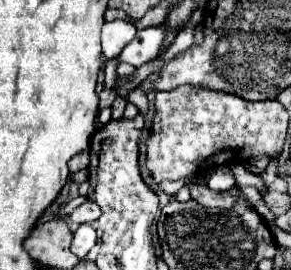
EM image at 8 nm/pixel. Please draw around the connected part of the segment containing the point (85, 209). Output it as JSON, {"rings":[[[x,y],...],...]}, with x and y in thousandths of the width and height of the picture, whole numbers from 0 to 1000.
{"rings":[[[302,737],[289,759],[275,759],[268,774],[254,774],[254,781],[241,789],[241,811],[247,811],[254,826],[316,826],[316,819],[330,819],[344,796],[351,796],[351,781],[337,774],[337,759]]]}

